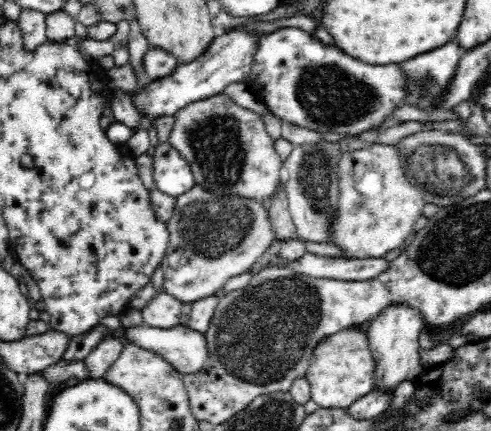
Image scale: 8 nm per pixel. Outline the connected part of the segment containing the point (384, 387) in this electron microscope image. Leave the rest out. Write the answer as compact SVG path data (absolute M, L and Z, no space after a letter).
M390 307L365 326L373 361L372 391L384 392L384 396L388 396L402 381L414 381L426 371L420 365L418 353L418 339L425 328L424 320L420 319L416 311L406 307Z

